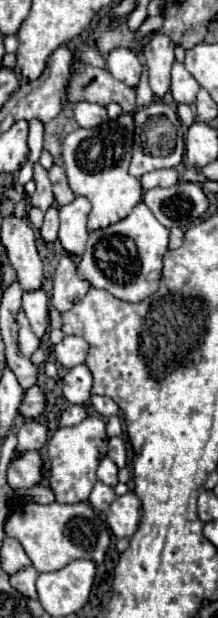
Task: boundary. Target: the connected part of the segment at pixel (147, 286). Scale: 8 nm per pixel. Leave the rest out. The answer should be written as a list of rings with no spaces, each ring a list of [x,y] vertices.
[[[139,202],[127,218],[123,218],[107,228],[89,232],[87,250],[81,256],[79,268],[83,270],[83,278],[87,278],[93,288],[107,290],[109,294],[113,294],[115,298],[125,300],[125,302],[141,302],[147,296],[155,294],[159,288],[159,280],[163,276],[161,274],[161,266],[163,266],[161,260],[163,260],[163,254],[167,252],[167,248],[169,248],[169,230],[153,216],[153,212],[143,202]]]

